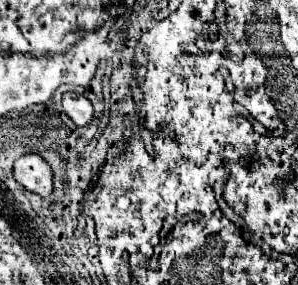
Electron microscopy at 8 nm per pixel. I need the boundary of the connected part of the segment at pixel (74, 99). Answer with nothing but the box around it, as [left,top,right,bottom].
[62,90,94,126]

